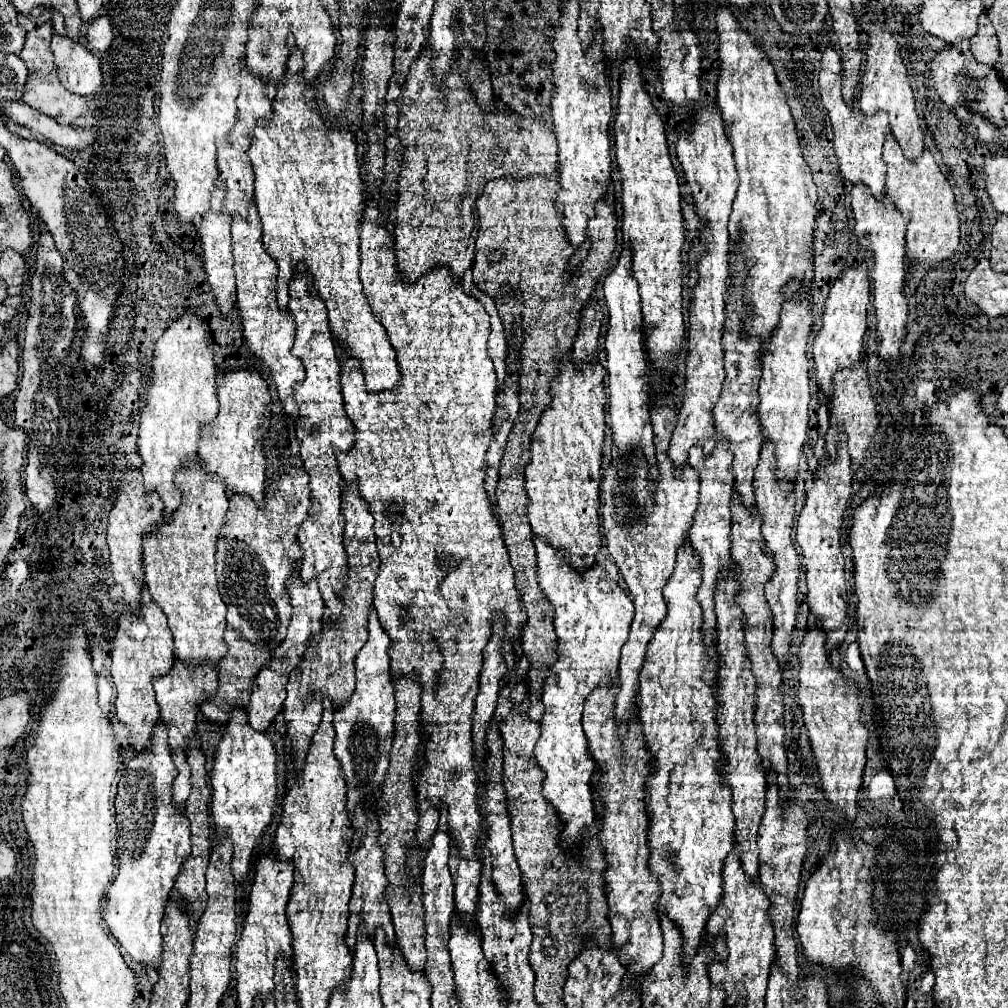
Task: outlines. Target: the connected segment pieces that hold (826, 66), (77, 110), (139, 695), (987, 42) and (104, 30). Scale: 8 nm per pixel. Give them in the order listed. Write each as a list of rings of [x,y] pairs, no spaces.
[[[826,49],[822,57],[822,69],[820,69],[820,95],[822,103],[828,109],[832,129],[834,129],[834,151],[838,157],[838,169],[844,181],[852,185],[866,185],[870,187],[872,195],[876,199],[884,197],[884,185],[886,185],[886,165],[882,161],[882,145],[886,141],[886,135],[890,133],[888,115],[878,113],[876,117],[864,117],[860,115],[860,109],[846,107],[842,101],[842,83],[840,83],[840,57],[834,49]]]
[[[50,21],[42,23],[34,31],[26,33],[26,43],[24,43],[24,49],[20,53],[20,57],[24,59],[24,63],[28,67],[24,103],[28,103],[32,109],[52,117],[60,125],[72,125],[78,117],[82,117],[88,111],[88,105],[86,105],[86,97],[84,95],[76,95],[76,93],[66,91],[64,85],[58,81],[56,67],[54,67],[54,61],[52,61],[52,51],[50,51],[52,33],[54,33],[54,29],[52,29]]]
[[[156,603],[142,605],[138,615],[126,611],[118,621],[118,631],[112,649],[112,679],[118,691],[116,697],[116,717],[128,727],[128,741],[136,753],[146,751],[156,725],[160,723],[160,709],[154,699],[154,679],[170,673],[174,665],[172,631],[166,625],[164,613],[156,609]]]
[[[988,15],[980,17],[980,31],[970,39],[972,43],[972,53],[976,57],[976,61],[980,63],[996,63],[998,57],[998,37],[994,33],[992,23],[988,21]]]
[[[98,17],[88,25],[88,45],[94,51],[108,51],[108,47],[114,41],[114,33],[112,33],[112,25],[106,17]]]

